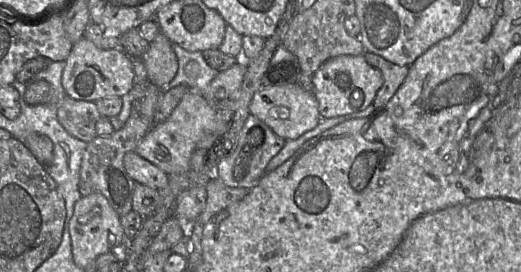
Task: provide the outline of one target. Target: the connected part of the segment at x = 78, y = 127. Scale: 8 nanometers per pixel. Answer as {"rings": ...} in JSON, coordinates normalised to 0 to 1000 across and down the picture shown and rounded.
{"rings":[[[127,353],[109,401],[109,434],[132,493],[171,526],[186,500],[184,456],[194,419],[180,371]]]}

